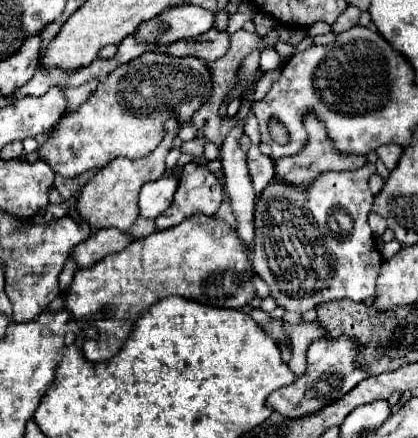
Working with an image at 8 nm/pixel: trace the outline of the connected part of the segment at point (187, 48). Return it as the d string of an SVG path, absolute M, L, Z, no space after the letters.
M212 27L204 35L198 35L196 39L180 39L172 45L168 45L170 55L196 55L200 59L206 59L208 63L222 57L230 47L230 35L226 31L220 31L218 27Z

